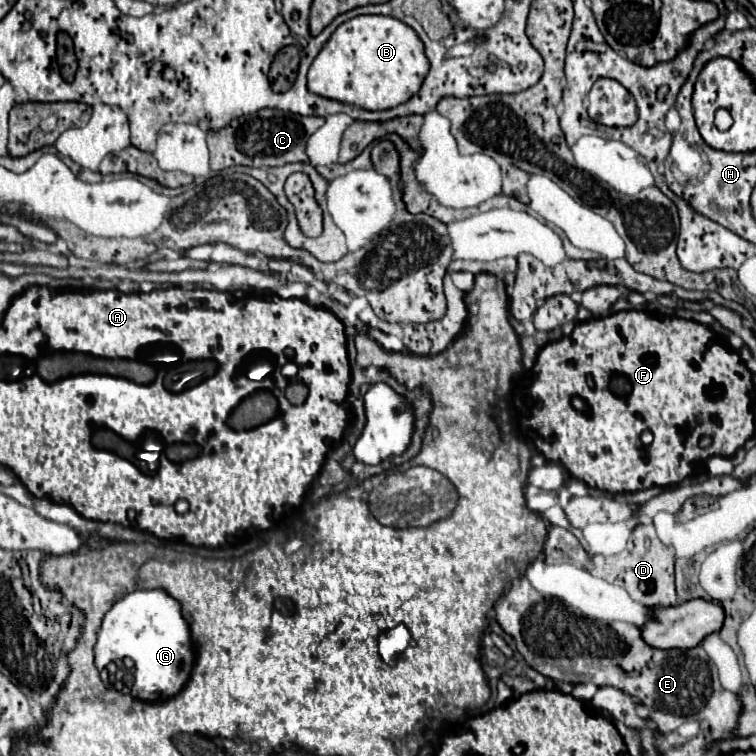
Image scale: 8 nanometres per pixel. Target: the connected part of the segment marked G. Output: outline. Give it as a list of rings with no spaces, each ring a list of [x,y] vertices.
[[[138,589],[124,595],[106,613],[94,645],[94,657],[100,671],[112,663],[112,659],[130,657],[134,661],[132,695],[140,701],[160,703],[174,697],[188,681],[196,661],[196,647],[178,601],[164,589]]]

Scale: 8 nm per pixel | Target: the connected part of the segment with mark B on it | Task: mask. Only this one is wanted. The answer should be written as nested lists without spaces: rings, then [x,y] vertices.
[[[360,15],[342,23],[308,71],[308,91],[368,111],[392,109],[420,91],[430,69],[418,33],[394,17]]]

